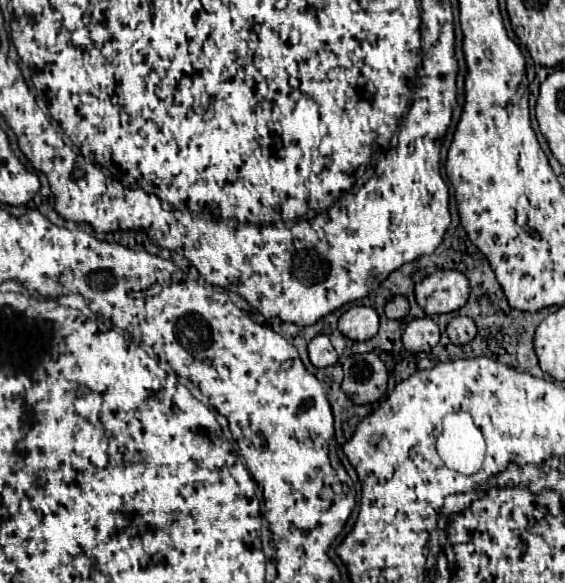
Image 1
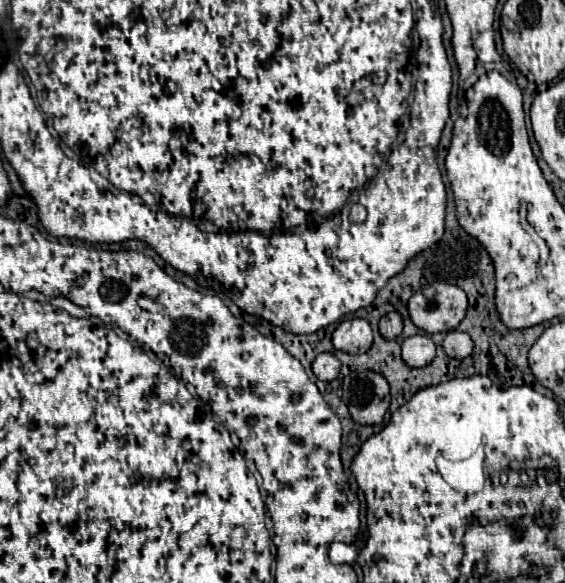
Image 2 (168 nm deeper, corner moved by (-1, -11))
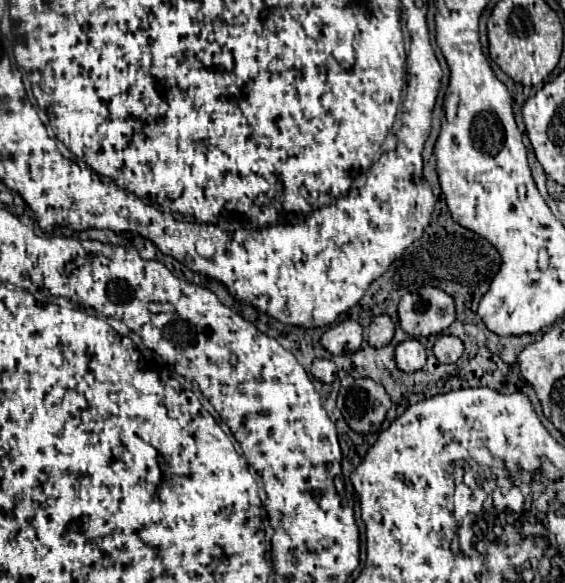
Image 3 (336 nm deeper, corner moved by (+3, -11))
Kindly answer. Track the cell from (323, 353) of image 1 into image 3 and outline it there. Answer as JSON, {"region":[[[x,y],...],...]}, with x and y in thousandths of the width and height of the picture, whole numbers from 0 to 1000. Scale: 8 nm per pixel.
{"region":[[[573,614],[556,617],[549,638],[559,652],[566,652],[573,659],[588,659],[595,652],[595,624],[588,617],[573,617]]]}

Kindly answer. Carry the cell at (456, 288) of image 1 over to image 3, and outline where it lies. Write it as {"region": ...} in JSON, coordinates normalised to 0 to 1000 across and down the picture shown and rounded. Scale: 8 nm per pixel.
{"region":[[[743,494],[733,504],[715,504],[704,521],[712,566],[729,576],[768,576],[786,569],[804,552],[804,515],[779,494]]]}

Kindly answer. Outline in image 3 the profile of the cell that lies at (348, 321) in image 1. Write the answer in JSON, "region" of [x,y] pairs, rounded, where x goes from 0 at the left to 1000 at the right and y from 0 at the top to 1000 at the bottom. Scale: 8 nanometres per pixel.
{"region":[[[609,549],[595,559],[584,559],[570,580],[566,590],[584,604],[584,607],[612,607],[612,604],[630,604],[644,583],[644,566],[634,552],[627,549]]]}

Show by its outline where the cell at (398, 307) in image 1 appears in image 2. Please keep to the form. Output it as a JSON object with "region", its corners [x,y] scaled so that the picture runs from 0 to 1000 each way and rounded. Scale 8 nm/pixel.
{"region":[[[687,535],[676,549],[673,549],[673,573],[680,580],[704,580],[712,573],[712,542],[704,535]]]}

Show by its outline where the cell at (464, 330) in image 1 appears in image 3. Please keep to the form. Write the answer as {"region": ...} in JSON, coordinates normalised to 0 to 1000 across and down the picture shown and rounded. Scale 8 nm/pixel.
{"region":[[[782,573],[768,590],[768,611],[775,614],[779,624],[804,624],[818,611],[818,604],[821,604],[818,583],[807,576]]]}

